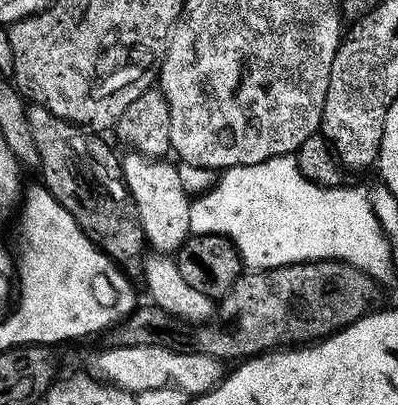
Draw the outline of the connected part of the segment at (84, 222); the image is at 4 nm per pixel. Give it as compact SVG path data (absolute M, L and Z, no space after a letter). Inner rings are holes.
M29 103L27 117L30 130L34 134L35 148L39 154L38 171L42 174L43 187L64 209L70 210L71 216L82 226L86 235L96 243L101 251L107 253L112 260L127 271L134 272L134 269L137 271L143 257L142 248L145 248L146 241L144 231L141 230L136 204L124 181L123 163L119 155L116 156L115 152L103 141L104 138L97 133L79 129L76 124L66 122L65 119L51 114L45 107Z

